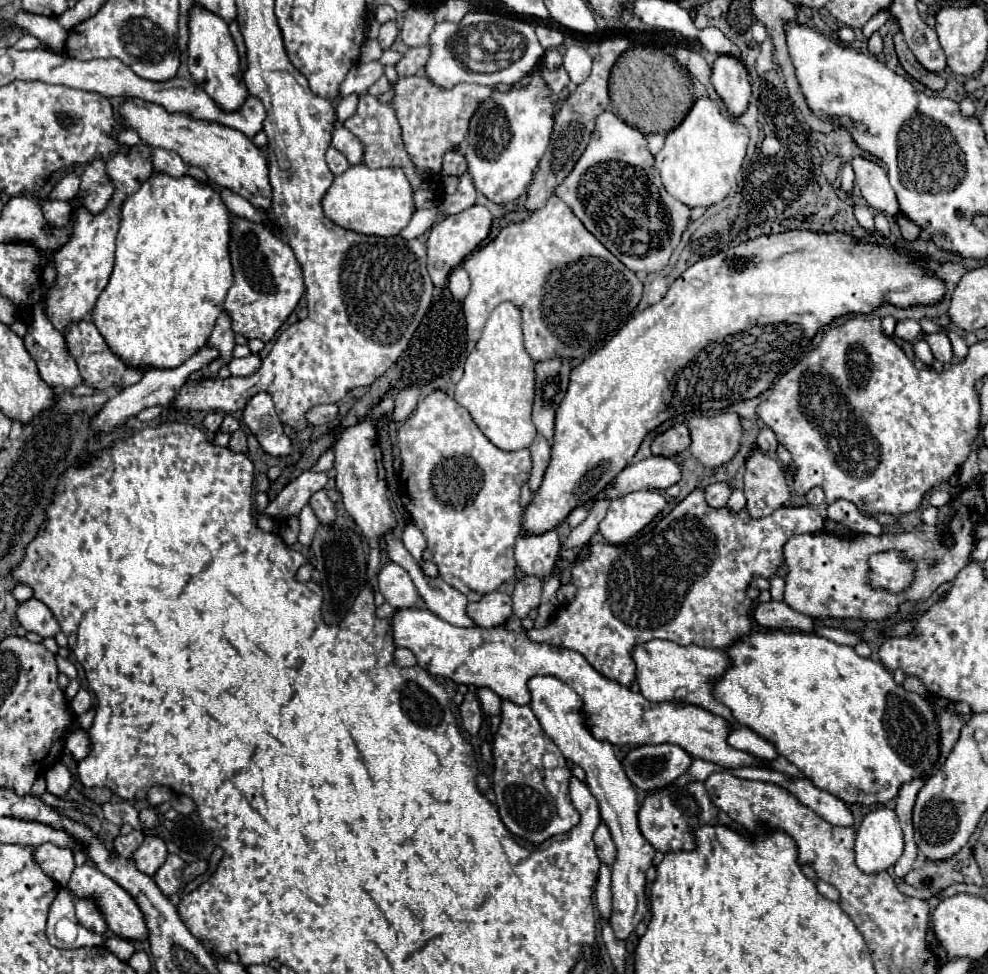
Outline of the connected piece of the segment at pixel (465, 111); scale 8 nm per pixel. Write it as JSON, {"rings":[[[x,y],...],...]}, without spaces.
{"rings":[[[405,77],[397,81],[395,87],[395,111],[397,111],[397,119],[401,123],[403,129],[403,141],[405,141],[405,149],[411,155],[413,163],[417,167],[427,167],[433,173],[441,171],[441,161],[443,155],[459,145],[469,131],[469,121],[473,117],[473,113],[477,111],[479,103],[483,103],[487,97],[493,95],[493,91],[509,91],[511,87],[525,87],[531,81],[531,77],[523,77],[513,85],[493,85],[493,87],[485,87],[485,85],[477,85],[477,83],[459,83],[451,89],[443,89],[443,87],[435,87],[435,83],[431,83],[427,77]]]}

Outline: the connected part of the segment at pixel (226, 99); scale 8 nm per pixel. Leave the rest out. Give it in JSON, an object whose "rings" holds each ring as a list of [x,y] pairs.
{"rings":[[[195,7],[189,13],[189,57],[187,57],[189,73],[193,81],[223,109],[223,111],[239,111],[243,107],[245,99],[249,97],[247,85],[241,77],[239,67],[239,55],[235,41],[229,33],[227,23],[217,17],[215,13],[209,13],[205,9]]]}

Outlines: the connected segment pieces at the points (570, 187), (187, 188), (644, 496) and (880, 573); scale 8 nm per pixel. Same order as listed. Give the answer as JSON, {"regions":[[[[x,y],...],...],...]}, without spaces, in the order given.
{"regions":[[[[605,111],[597,117],[597,127],[581,159],[573,167],[571,175],[555,191],[555,195],[571,207],[571,211],[585,225],[585,229],[591,231],[625,267],[629,267],[635,273],[661,271],[669,263],[673,249],[679,245],[685,227],[691,223],[689,207],[679,203],[675,197],[671,197],[665,191],[659,175],[651,171],[655,171],[655,161],[653,155],[647,151],[645,135],[629,127],[615,113]]],[[[155,173],[151,175],[137,193],[133,193],[131,197],[127,197],[127,201],[123,203],[121,209],[121,227],[116,237],[115,261],[112,273],[110,275],[105,291],[99,295],[95,309],[93,309],[93,323],[99,329],[99,333],[103,335],[103,339],[107,341],[107,345],[111,347],[111,351],[115,355],[119,355],[119,359],[123,359],[125,365],[129,367],[161,367],[161,369],[173,369],[179,367],[181,363],[185,363],[191,355],[195,355],[201,347],[207,345],[207,339],[215,327],[217,317],[223,311],[223,301],[227,297],[229,287],[233,285],[233,273],[231,273],[231,261],[229,261],[229,211],[225,207],[225,203],[221,201],[219,193],[213,191],[209,185],[195,181],[193,177],[171,177],[165,173]]],[[[635,491],[611,501],[605,519],[599,525],[601,535],[621,545],[649,525],[665,507],[665,497],[659,491]]],[[[891,549],[869,557],[869,585],[873,589],[903,593],[915,579],[915,563]]]]}

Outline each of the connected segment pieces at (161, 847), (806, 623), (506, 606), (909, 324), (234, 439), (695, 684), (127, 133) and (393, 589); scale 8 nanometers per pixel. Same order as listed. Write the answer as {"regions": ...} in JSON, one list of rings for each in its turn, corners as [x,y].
{"regions":[[[[149,835],[145,837],[143,845],[135,851],[133,855],[135,859],[135,865],[141,873],[153,877],[155,871],[165,863],[167,859],[167,845],[161,837],[155,837],[155,835]]],[[[779,601],[759,603],[753,617],[761,627],[769,627],[769,629],[797,629],[803,633],[811,633],[815,627],[809,615],[803,615],[791,609],[787,603],[779,603]]],[[[501,591],[487,593],[479,603],[469,603],[467,613],[479,627],[497,627],[513,615],[511,597]]],[[[905,319],[905,321],[899,321],[897,327],[895,327],[895,335],[905,339],[905,341],[913,341],[917,335],[921,333],[921,327],[917,321],[911,321],[911,319]]],[[[239,429],[231,435],[231,441],[229,441],[229,449],[233,453],[247,453],[247,437],[245,437],[245,431]]],[[[653,639],[643,645],[635,645],[631,657],[637,667],[637,683],[639,693],[653,703],[663,701],[685,701],[689,705],[703,707],[713,715],[721,715],[729,719],[729,711],[715,701],[713,697],[713,681],[717,681],[725,669],[729,667],[729,659],[721,649],[707,649],[699,645],[677,645],[673,641]]],[[[125,129],[125,131],[119,131],[115,135],[115,141],[121,143],[121,145],[137,145],[141,139],[139,139],[139,135],[133,129]]],[[[387,563],[379,573],[379,591],[393,609],[409,609],[419,601],[417,587],[409,573],[397,563]]]]}

